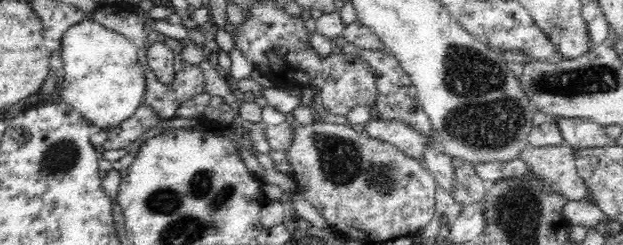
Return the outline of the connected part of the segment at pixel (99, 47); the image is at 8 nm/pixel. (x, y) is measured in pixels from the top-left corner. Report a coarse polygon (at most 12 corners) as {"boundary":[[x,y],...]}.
{"boundary":[[89,17],[63,34],[61,101],[99,129],[144,101],[137,46]]}

